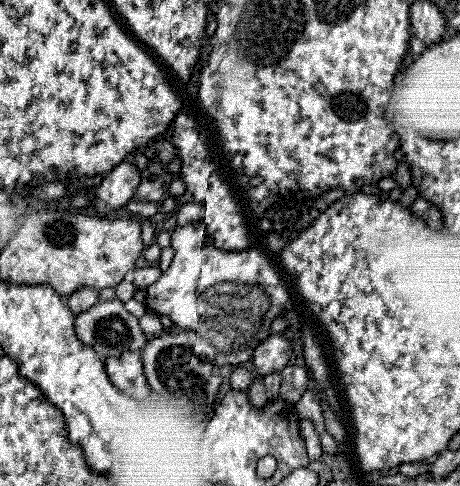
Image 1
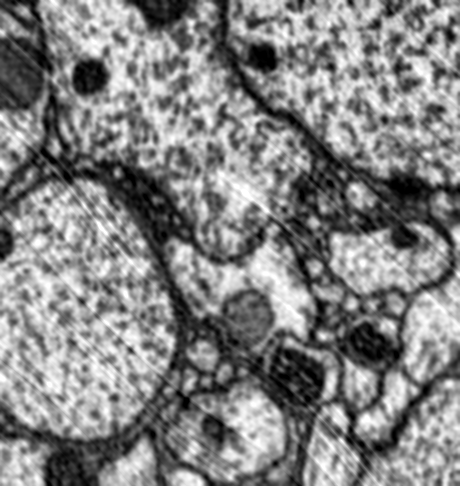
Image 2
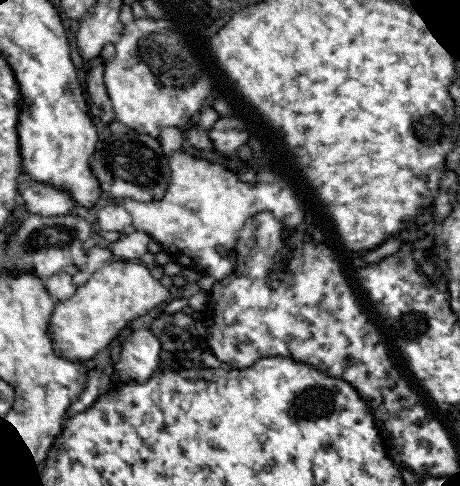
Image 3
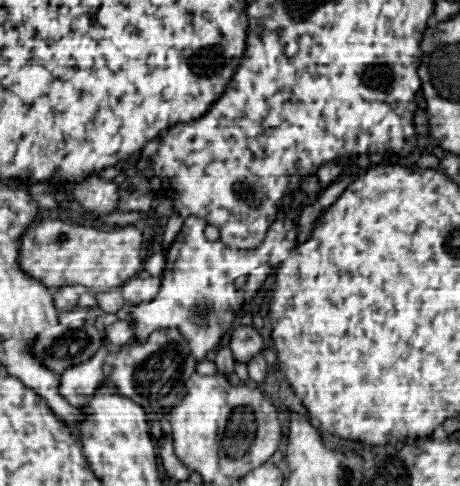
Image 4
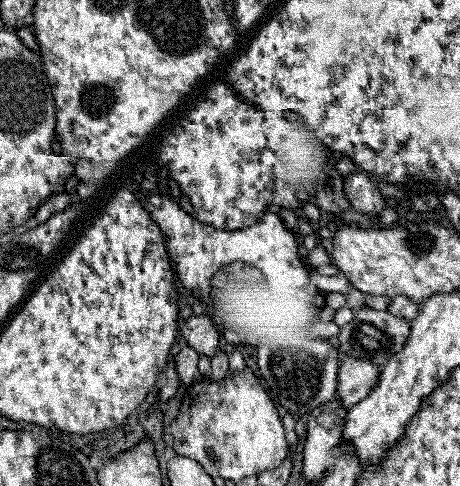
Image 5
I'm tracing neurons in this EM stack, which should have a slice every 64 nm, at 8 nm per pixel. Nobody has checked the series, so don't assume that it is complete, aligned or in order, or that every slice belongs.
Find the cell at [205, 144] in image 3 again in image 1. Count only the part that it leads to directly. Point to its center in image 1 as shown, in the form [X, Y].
[257, 395]

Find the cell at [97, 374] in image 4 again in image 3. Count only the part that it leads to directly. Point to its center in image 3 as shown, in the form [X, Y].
[37, 198]

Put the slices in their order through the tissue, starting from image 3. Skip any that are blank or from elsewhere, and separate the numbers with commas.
3, 4, 2, 5, 1

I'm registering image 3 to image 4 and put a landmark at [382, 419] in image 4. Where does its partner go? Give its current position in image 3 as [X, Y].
[252, 28]

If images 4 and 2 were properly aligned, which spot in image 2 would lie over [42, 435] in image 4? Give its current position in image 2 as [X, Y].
[405, 441]

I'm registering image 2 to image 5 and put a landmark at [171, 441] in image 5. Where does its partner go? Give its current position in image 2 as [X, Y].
[166, 454]

